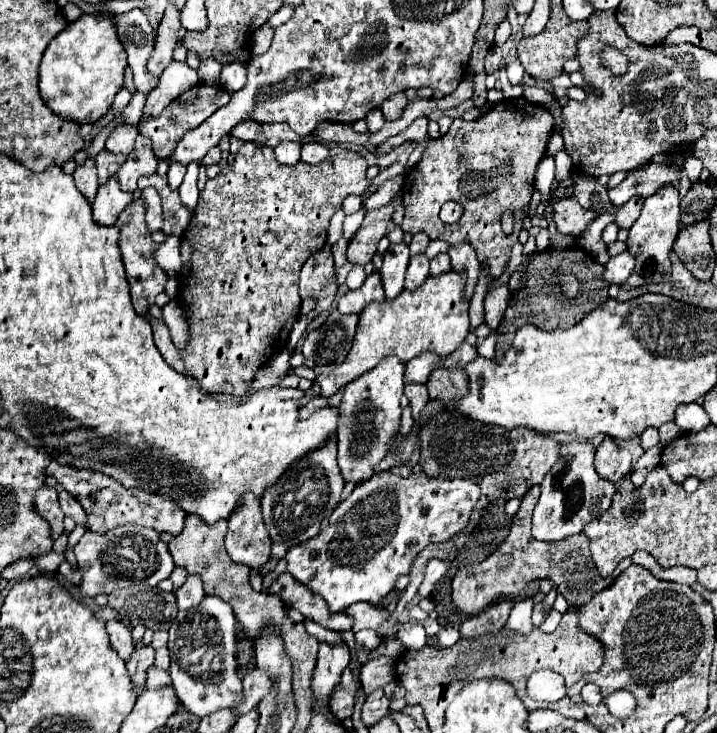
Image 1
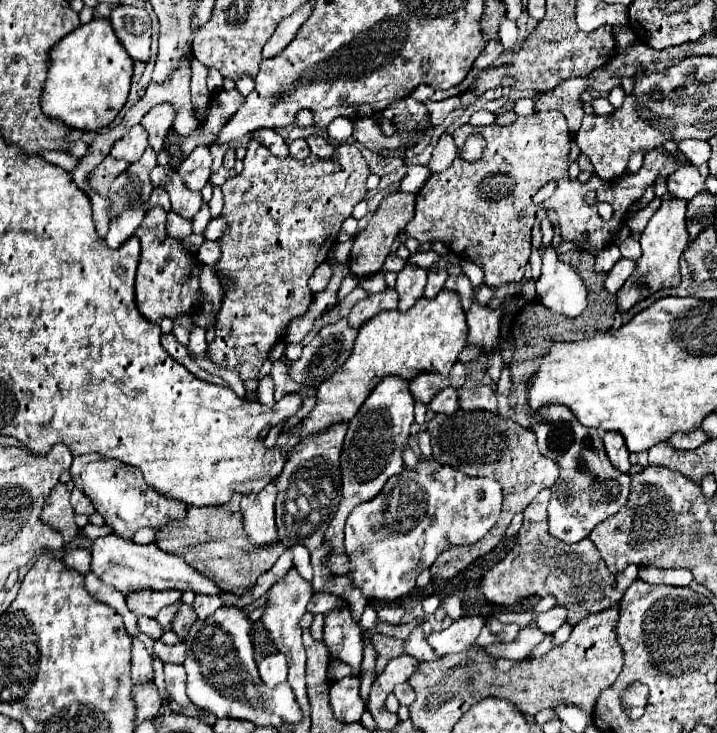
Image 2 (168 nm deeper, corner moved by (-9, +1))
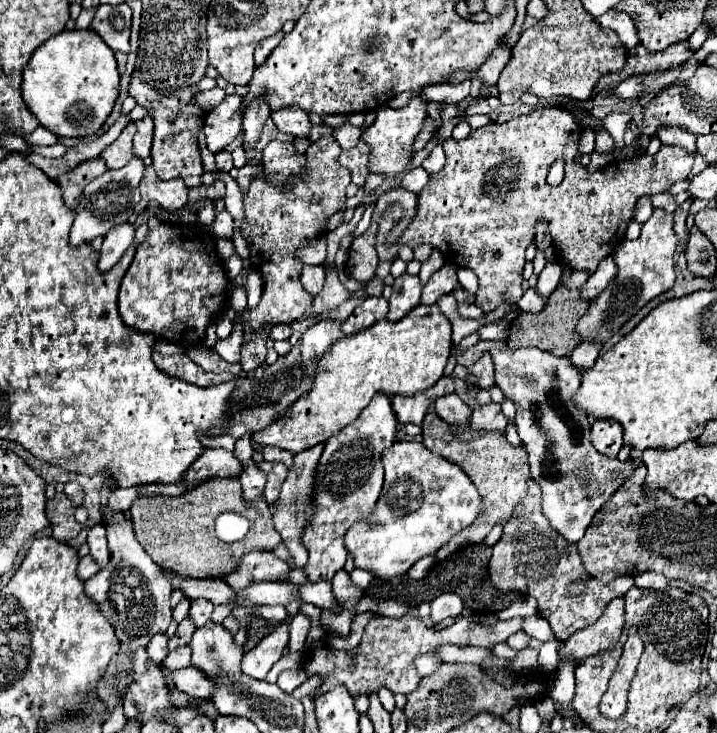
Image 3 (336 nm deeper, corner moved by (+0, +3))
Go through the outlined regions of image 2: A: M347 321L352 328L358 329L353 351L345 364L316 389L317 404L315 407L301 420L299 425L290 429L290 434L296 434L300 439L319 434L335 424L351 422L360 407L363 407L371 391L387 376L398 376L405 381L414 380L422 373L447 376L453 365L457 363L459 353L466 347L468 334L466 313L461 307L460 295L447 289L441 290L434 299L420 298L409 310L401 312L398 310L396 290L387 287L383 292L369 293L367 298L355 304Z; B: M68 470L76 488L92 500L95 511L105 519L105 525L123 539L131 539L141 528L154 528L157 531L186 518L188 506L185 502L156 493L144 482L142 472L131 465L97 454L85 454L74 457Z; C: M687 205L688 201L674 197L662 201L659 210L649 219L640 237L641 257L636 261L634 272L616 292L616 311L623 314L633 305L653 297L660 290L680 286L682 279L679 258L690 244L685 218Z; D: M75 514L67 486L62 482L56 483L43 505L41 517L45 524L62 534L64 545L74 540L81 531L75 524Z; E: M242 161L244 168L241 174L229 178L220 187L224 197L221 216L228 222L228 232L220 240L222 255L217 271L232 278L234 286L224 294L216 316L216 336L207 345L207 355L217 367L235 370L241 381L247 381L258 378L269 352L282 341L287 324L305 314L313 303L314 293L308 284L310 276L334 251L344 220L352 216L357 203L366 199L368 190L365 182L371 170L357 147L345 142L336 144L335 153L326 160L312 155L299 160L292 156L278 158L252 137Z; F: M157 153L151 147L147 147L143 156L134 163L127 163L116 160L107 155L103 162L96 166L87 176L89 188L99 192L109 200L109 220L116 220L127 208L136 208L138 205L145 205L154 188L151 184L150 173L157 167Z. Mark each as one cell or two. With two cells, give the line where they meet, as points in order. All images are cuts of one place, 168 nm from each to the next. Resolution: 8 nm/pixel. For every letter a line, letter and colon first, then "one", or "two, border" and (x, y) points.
A: two, border (397, 310), (379, 311), (357, 328)
B: one
C: one
D: one
E: one
F: two, border (130, 165), (110, 182), (109, 193), (106, 197)

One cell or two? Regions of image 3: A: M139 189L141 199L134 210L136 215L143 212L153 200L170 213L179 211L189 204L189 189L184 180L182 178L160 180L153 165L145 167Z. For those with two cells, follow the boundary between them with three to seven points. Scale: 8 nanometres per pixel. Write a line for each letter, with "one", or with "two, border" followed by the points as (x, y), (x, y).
A: one

